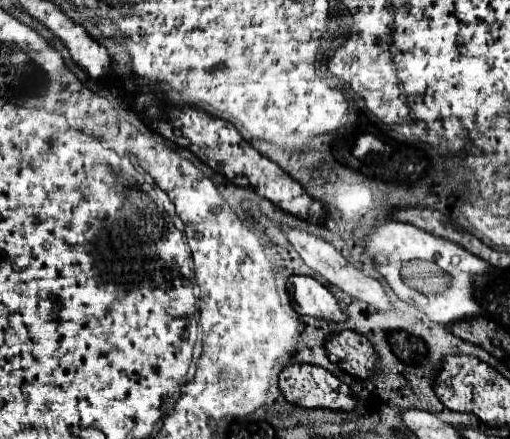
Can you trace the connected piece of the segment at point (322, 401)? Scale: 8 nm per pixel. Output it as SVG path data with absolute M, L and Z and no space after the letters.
M290 365L280 373L280 387L284 397L298 405L298 407L306 407L306 409L332 409L332 411L354 411L356 409L356 397L352 393L352 389L342 383L338 377L334 377L330 371L316 367L316 365Z

